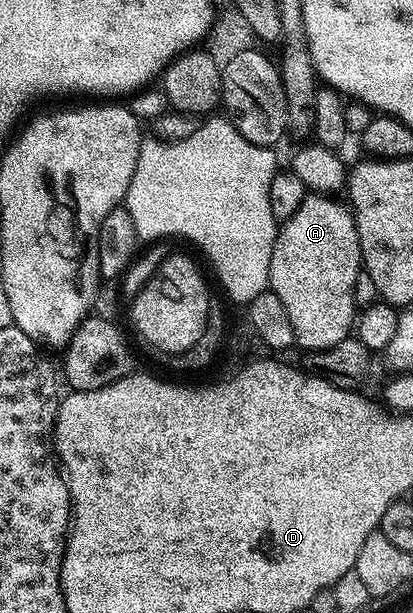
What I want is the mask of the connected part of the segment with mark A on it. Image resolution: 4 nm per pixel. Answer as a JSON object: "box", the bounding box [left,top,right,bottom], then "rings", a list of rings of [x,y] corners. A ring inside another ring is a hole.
{"box":[269,194,361,353],"rings":[[[308,194],[301,202],[301,206],[288,220],[282,221],[277,232],[277,239],[273,246],[273,258],[269,262],[269,288],[281,298],[281,306],[285,306],[285,314],[289,316],[289,326],[293,328],[295,344],[304,348],[304,353],[323,352],[329,346],[337,346],[337,342],[348,339],[352,335],[353,325],[356,323],[357,307],[355,308],[355,283],[361,276],[361,257],[359,255],[359,235],[355,225],[354,215],[349,211],[346,203],[337,204],[336,199],[325,194]]]}

